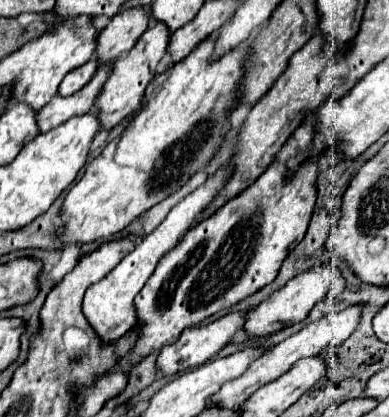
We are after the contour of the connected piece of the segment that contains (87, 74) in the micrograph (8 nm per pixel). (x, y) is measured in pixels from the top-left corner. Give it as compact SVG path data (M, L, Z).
M92 58L90 62L74 68L74 72L70 72L70 74L62 80L62 84L60 84L60 88L58 88L58 94L60 94L60 96L70 96L70 94L78 92L82 86L88 84L88 80L94 76L96 68L98 68L98 60L96 60L96 58Z

